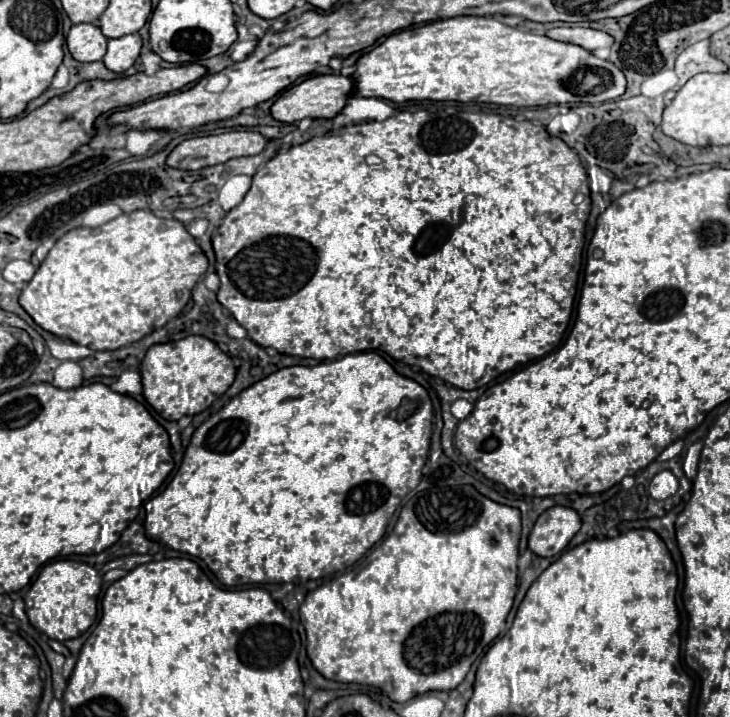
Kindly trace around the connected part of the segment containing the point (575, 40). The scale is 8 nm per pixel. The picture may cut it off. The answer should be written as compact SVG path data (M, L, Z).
M559 26L559 28L551 28L545 32L547 38L559 40L559 42L567 42L567 44L575 44L581 46L585 50L597 50L597 48L607 48L609 44L613 44L613 38L601 30L593 30L593 28L581 28L581 26Z

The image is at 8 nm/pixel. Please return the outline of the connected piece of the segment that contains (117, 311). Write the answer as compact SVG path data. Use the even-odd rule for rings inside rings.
M151 210L121 214L97 228L75 228L55 242L35 276L25 284L19 304L47 332L69 338L91 350L117 350L133 344L177 316L191 290L207 270L207 256L187 228L175 218L159 218Z

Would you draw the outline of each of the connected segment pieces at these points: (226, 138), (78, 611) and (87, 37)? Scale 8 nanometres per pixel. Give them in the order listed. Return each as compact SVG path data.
M231 130L219 136L189 138L169 152L165 164L179 170L201 170L223 164L231 158L259 154L265 144L267 138L251 130Z
M55 560L45 564L25 596L25 612L29 622L53 640L65 642L69 638L77 638L95 622L101 584L103 580L99 572L85 562Z
M73 24L67 34L67 48L79 62L97 62L105 56L107 38L97 24Z

